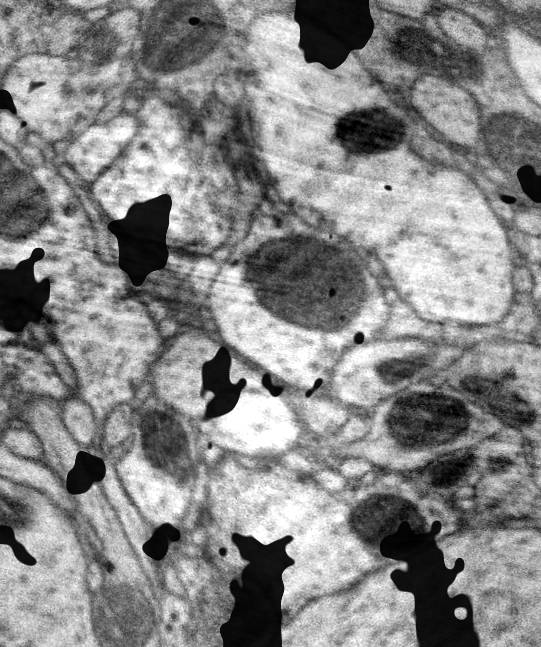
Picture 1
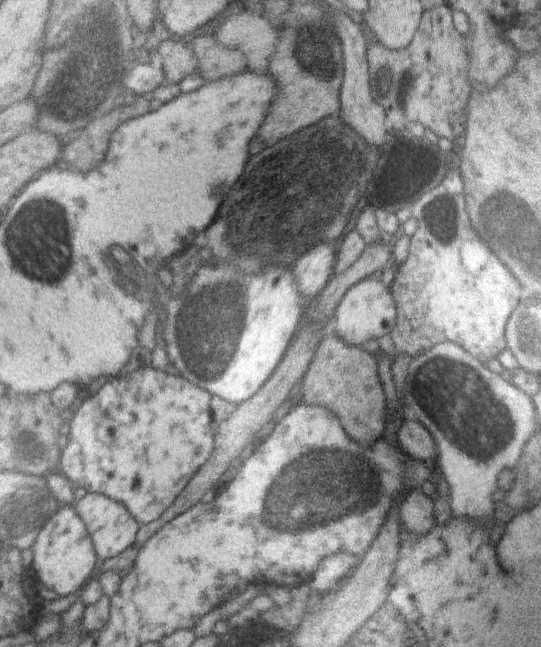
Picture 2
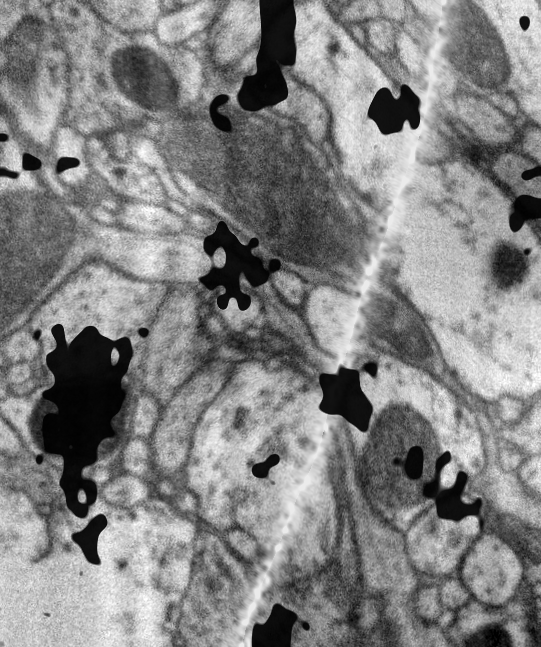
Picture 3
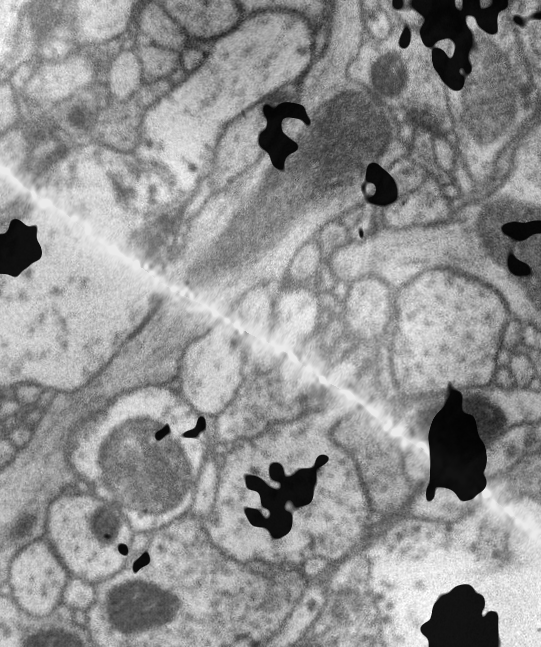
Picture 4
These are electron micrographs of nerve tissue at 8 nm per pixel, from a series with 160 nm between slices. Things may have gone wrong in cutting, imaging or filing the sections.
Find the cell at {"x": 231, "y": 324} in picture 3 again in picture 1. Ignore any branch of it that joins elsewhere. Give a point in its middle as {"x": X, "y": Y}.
{"x": 250, "y": 421}

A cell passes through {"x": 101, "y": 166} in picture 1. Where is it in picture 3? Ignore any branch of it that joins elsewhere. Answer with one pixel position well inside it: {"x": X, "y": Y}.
{"x": 437, "y": 540}

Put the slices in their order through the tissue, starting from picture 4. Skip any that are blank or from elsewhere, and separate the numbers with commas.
4, 3, 2, 1

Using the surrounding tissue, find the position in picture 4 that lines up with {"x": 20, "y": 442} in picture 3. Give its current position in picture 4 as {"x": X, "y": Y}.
{"x": 513, "y": 437}

